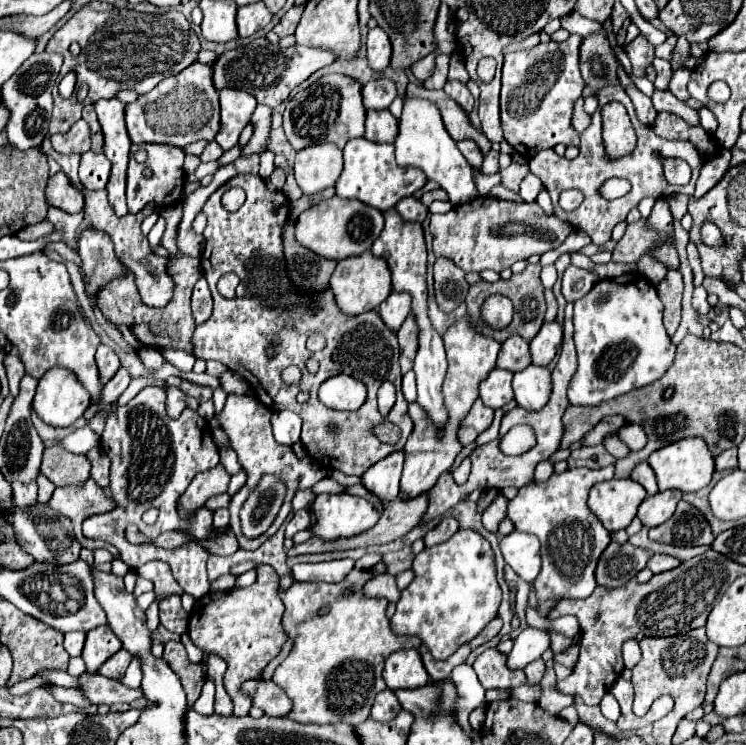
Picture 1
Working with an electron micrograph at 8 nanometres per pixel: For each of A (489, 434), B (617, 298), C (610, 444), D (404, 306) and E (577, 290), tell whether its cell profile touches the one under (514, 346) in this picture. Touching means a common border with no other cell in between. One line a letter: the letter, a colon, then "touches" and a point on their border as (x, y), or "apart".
A: apart
B: apart
C: apart
D: apart
E: apart

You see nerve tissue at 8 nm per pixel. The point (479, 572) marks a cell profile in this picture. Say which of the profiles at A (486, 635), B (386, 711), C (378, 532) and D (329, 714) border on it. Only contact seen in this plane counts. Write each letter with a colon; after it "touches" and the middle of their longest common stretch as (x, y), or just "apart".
A: touches (482, 629)
B: apart
C: apart
D: touches (404, 634)

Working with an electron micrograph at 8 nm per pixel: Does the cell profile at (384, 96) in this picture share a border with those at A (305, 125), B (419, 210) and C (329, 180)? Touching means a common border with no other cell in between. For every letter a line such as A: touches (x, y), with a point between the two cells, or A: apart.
A: touches (362, 97)
B: apart
C: apart

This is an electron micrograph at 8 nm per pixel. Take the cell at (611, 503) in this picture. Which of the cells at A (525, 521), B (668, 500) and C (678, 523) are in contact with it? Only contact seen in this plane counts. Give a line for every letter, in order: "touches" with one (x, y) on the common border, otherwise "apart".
A: touches (588, 507)
B: touches (640, 504)
C: apart

